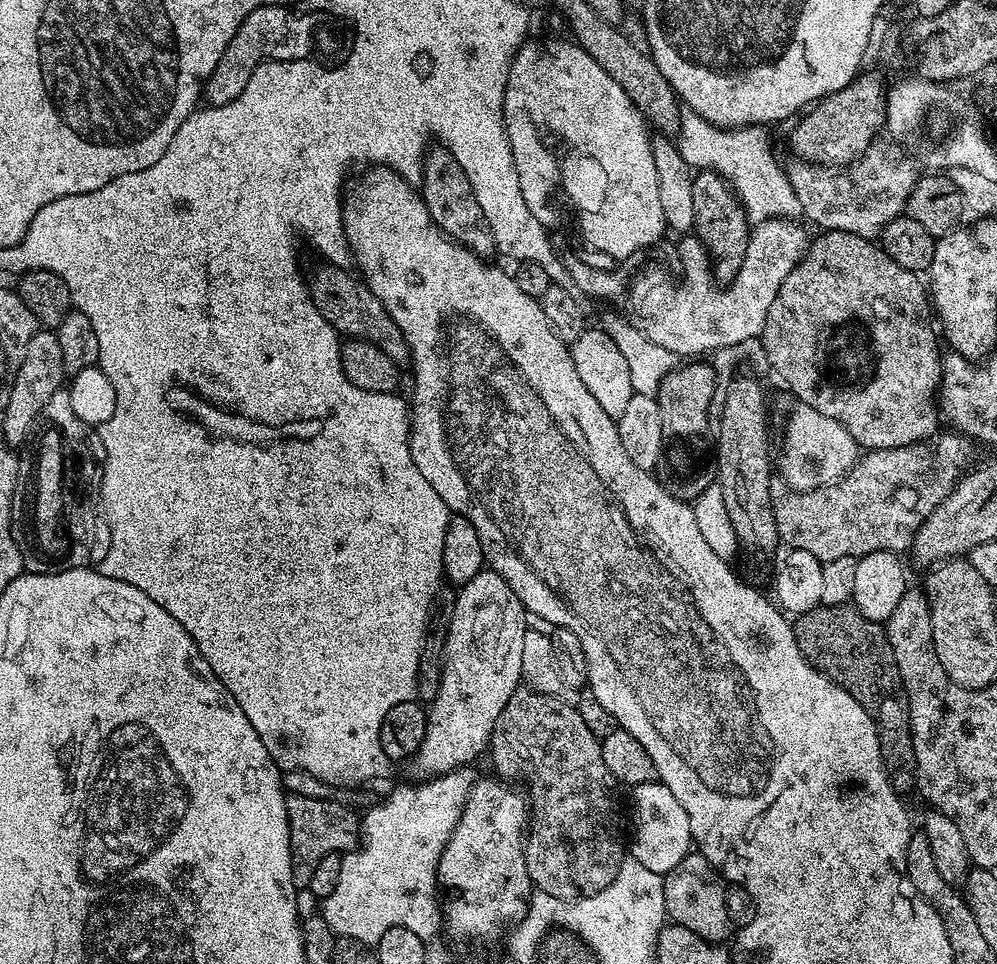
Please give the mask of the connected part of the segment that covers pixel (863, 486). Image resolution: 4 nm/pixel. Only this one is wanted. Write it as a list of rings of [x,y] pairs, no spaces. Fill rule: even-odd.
[[[940,434],[934,442],[911,444],[906,448],[874,448],[865,451],[838,483],[809,492],[798,492],[795,488],[789,488],[783,480],[773,479],[770,498],[781,541],[785,545],[788,543],[789,549],[804,550],[823,562],[851,556],[859,558],[874,551],[907,553],[924,518],[951,494],[957,480],[965,475],[966,469],[973,463],[973,441],[962,434],[952,435],[956,436]]]

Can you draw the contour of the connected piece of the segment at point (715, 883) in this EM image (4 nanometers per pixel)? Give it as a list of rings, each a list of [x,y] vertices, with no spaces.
[[[699,850],[689,851],[688,856],[682,858],[682,862],[678,862],[678,866],[674,866],[674,870],[663,873],[663,877],[664,910],[671,923],[686,926],[686,930],[694,930],[694,934],[698,934],[698,938],[706,938],[715,944],[724,944],[733,935],[734,927],[732,928],[732,920],[728,917],[728,896],[724,893],[726,881]]]

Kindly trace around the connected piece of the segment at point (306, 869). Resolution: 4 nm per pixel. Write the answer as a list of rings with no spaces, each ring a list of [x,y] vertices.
[[[292,796],[286,799],[286,814],[290,826],[292,843],[292,862],[297,885],[306,886],[314,866],[331,852],[344,854],[357,847],[362,836],[362,824],[344,804],[331,804],[328,800],[319,800],[316,796]]]

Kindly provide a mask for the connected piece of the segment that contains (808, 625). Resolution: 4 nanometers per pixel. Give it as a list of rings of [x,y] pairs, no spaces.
[[[851,603],[838,606],[820,604],[809,612],[797,615],[794,620],[794,631],[798,650],[810,661],[823,676],[833,680],[842,690],[846,690],[870,714],[876,723],[876,733],[880,739],[880,749],[884,759],[884,769],[888,771],[888,781],[895,792],[910,793],[916,786],[916,759],[914,758],[914,742],[910,726],[910,709],[908,695],[898,670],[898,662],[894,658],[894,650],[888,641],[888,633],[883,623],[876,623],[865,614],[859,612]]]

